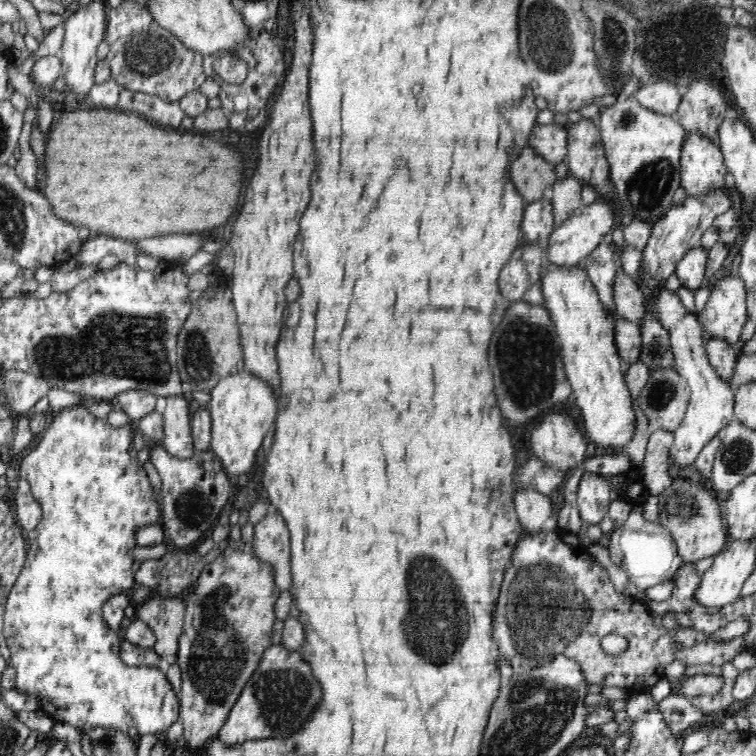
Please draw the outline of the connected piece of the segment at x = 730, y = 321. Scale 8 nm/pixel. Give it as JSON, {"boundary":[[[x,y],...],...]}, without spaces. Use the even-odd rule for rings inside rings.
{"boundary":[[[736,272],[721,273],[713,282],[712,294],[697,319],[707,338],[719,338],[736,351],[748,316],[746,287]]]}

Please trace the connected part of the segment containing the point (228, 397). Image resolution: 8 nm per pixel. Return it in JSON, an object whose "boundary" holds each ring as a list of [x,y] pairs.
{"boundary":[[[239,369],[230,376],[222,377],[214,385],[211,391],[211,400],[208,408],[211,416],[211,445],[210,451],[214,451],[222,462],[222,469],[226,469],[231,481],[240,474],[248,473],[255,463],[256,451],[262,446],[266,433],[268,433],[276,422],[277,417],[277,397],[266,382],[259,380],[247,370]]]}

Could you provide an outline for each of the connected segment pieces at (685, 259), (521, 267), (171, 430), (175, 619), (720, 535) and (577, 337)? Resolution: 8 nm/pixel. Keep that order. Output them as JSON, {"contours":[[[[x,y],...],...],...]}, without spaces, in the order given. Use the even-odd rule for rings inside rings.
{"contours":[[[[698,246],[687,250],[675,268],[675,276],[678,277],[681,286],[694,292],[704,286],[707,282],[705,278],[706,261],[707,249]]],[[[517,255],[512,256],[502,267],[499,276],[501,296],[511,303],[522,300],[530,284],[525,263]]],[[[184,394],[166,397],[163,412],[163,438],[161,446],[172,457],[187,459],[194,456],[190,410]]],[[[149,597],[136,606],[136,617],[141,619],[156,636],[153,651],[162,666],[176,663],[179,637],[183,632],[185,602],[178,597]]],[[[676,480],[659,495],[658,511],[657,522],[672,535],[684,564],[716,557],[730,542],[723,521],[721,499],[714,496],[711,490],[704,490],[704,487],[686,480]]],[[[544,260],[543,272],[540,274],[539,281],[545,299],[543,306],[548,309],[550,319],[555,326],[565,373],[574,393],[576,408],[580,410],[580,418],[582,418],[586,436],[602,448],[614,448],[614,451],[626,448],[634,438],[636,414],[634,414],[632,394],[624,381],[624,367],[615,345],[613,322],[607,317],[607,312],[599,300],[595,286],[591,283],[581,264],[572,266],[572,268],[563,268],[563,266],[557,268],[557,266],[547,266],[548,263]]]]}

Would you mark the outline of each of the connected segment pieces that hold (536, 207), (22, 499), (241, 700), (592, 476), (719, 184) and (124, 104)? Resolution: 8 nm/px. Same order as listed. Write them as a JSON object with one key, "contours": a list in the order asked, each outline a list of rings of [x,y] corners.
{"contours":[[[[542,197],[531,203],[526,203],[521,224],[521,240],[525,244],[546,241],[554,230],[552,203]]],[[[18,478],[17,489],[14,493],[14,515],[24,533],[30,532],[42,520],[42,506],[38,505],[31,494],[30,484],[25,478]]],[[[282,644],[270,645],[262,654],[255,674],[246,682],[236,704],[216,737],[230,746],[264,738],[282,738],[302,729],[322,700],[322,686],[312,676],[310,662],[300,651],[291,651]]],[[[586,472],[582,476],[577,493],[577,505],[582,521],[589,526],[602,522],[609,512],[614,491],[608,478],[595,472]]],[[[686,131],[681,153],[681,186],[687,196],[705,198],[714,190],[726,189],[726,172],[719,145],[706,136]]],[[[126,88],[121,89],[116,109],[118,111],[124,110],[124,112],[134,110],[138,114],[144,114],[144,116],[156,120],[158,124],[164,124],[164,126],[168,126],[168,124],[180,126],[180,122],[185,116],[178,100],[168,102],[159,96],[131,91]]]]}

